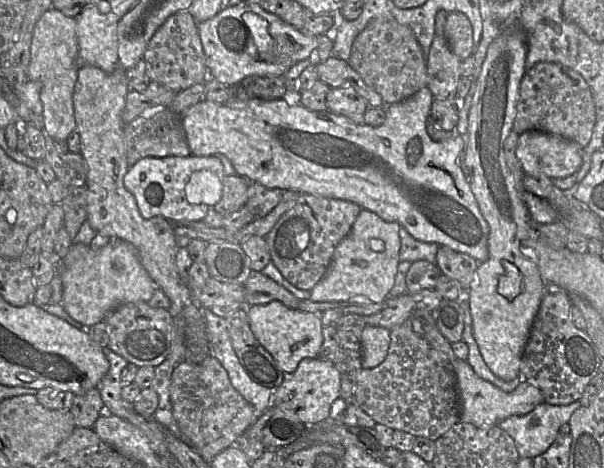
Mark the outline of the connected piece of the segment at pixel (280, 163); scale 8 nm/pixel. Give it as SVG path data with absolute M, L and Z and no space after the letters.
M424 87L401 102L385 105L385 121L379 127L357 125L329 111L312 111L301 104L291 105L284 98L225 104L203 100L183 111L180 118L191 155L226 156L236 175L268 188L354 202L384 221L399 223L419 241L447 246L481 263L489 256L490 229L459 165L466 138L455 131L447 131L449 136L441 141L429 137L426 122L434 99L432 92Z

